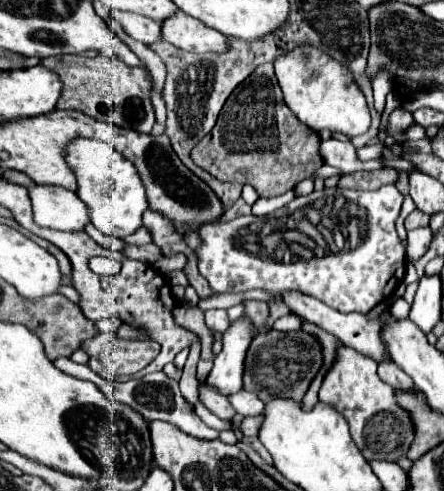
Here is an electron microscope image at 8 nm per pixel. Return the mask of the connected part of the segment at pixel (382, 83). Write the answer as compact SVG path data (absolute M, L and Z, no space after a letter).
M378 71L376 79L372 81L372 87L374 87L374 105L382 113L384 111L384 103L386 103L386 95L394 89L390 73L388 71Z

